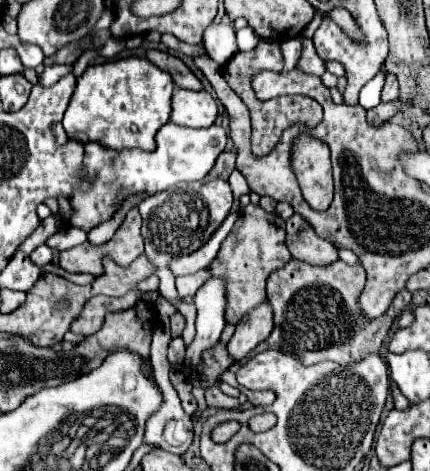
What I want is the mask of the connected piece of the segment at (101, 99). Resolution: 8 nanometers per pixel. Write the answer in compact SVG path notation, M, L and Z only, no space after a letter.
M130 56L116 62L92 64L78 78L68 110L64 114L64 130L68 138L78 142L100 142L114 150L140 148L154 150L154 136L160 126L170 120L170 98L174 82L168 72L156 68L146 58Z

